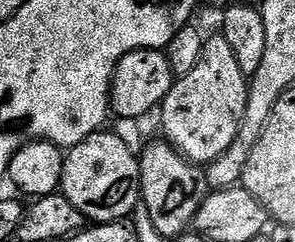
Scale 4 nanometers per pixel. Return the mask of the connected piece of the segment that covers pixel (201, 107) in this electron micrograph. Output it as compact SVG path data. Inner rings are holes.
M221 35L207 36L204 51L200 51L200 63L196 63L196 67L192 67L188 75L175 80L172 91L168 91L161 103L160 114L162 113L162 129L166 132L165 140L188 162L205 167L220 155L224 155L228 147L232 147L242 126L247 103L248 79L244 71L240 71L240 63L236 63L236 54L232 52L232 47L228 47L228 39Z

